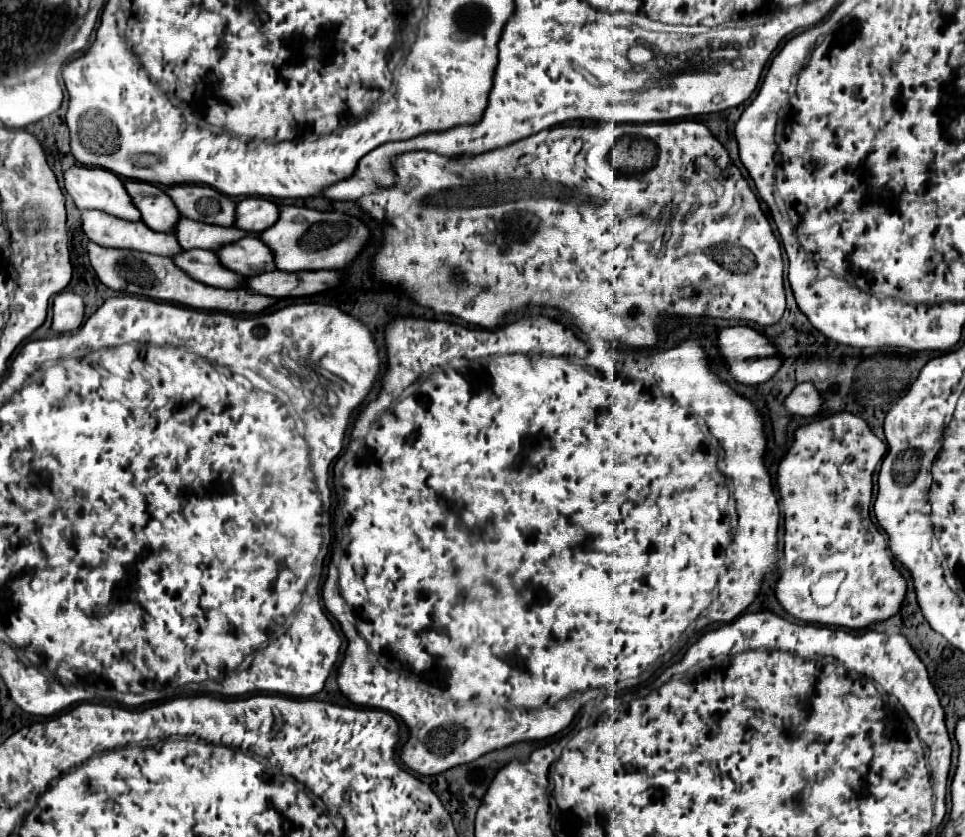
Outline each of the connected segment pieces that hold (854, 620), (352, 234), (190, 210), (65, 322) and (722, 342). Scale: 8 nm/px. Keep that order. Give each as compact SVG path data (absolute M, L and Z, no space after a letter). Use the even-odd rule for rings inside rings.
M837 413L833 417L819 417L817 421L805 425L805 427L799 427L795 431L795 441L793 441L791 449L787 451L787 455L783 457L783 461L779 465L779 475L777 475L777 485L779 485L779 493L781 493L781 501L783 501L783 511L785 511L785 549L783 549L783 563L781 563L781 579L775 585L775 593L777 593L779 603L793 617L797 617L797 619L801 619L805 623L841 625L841 627L849 627L849 629L863 629L863 627L869 627L875 621L889 619L889 617L893 617L899 611L901 601L903 601L905 591L907 591L907 585L905 585L905 579L899 573L899 569L893 565L893 559L891 559L891 555L887 551L887 541L885 541L883 533L879 533L877 525L871 521L871 515L869 515L869 505L871 505L871 495L873 495L873 479L871 477L873 477L873 471L875 471L879 459L883 457L883 453L885 453L885 443L871 433L871 429L867 427L867 423L863 419L859 419L859 417L851 415L851 413ZM837 571L845 571L845 579L843 579L843 583L839 587L837 599L831 605L827 605L827 607L819 607L811 599L809 587L815 583L815 579L819 579L823 575L829 575L829 573L837 573Z
M281 207L279 221L261 233L261 239L273 249L275 265L281 271L319 271L341 269L365 249L371 229L359 217L345 213L321 213L307 207Z
M175 185L167 187L165 193L179 205L183 217L221 227L235 223L237 203L227 195L205 185Z
M59 293L53 301L53 331L69 333L83 325L85 303L75 293Z
M735 325L735 327L725 327L719 333L719 351L725 357L729 373L739 381L747 385L759 385L769 381L781 367L783 359L777 353L775 343L765 337L761 331L749 327L749 325Z

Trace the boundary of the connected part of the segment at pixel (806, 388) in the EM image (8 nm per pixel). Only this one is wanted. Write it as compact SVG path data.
M801 383L793 389L793 393L785 399L785 407L789 413L799 417L817 417L825 411L823 397L815 389L813 383Z

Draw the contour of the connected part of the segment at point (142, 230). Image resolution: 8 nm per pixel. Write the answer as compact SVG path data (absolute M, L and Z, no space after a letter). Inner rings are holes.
M83 211L81 213L81 223L85 235L93 241L99 243L101 247L111 247L111 249L133 249L141 253L151 253L151 255L163 255L163 257L175 257L183 253L179 241L171 233L159 233L153 229L147 229L143 221L123 221L119 217L111 217L107 213L99 211Z

